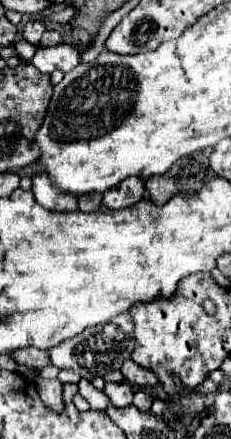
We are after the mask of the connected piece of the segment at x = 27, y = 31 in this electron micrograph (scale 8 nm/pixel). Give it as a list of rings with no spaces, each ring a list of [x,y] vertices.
[[[30,19],[30,21],[26,21],[22,33],[24,33],[24,39],[26,39],[28,43],[36,45],[36,43],[40,41],[40,37],[42,37],[44,31],[46,31],[46,27],[44,27],[42,21],[38,21],[38,19]]]

